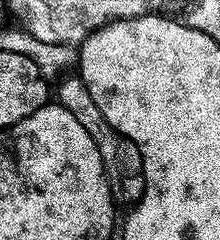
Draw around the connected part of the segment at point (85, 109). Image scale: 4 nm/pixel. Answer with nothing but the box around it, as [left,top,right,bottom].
[54,74,144,207]

